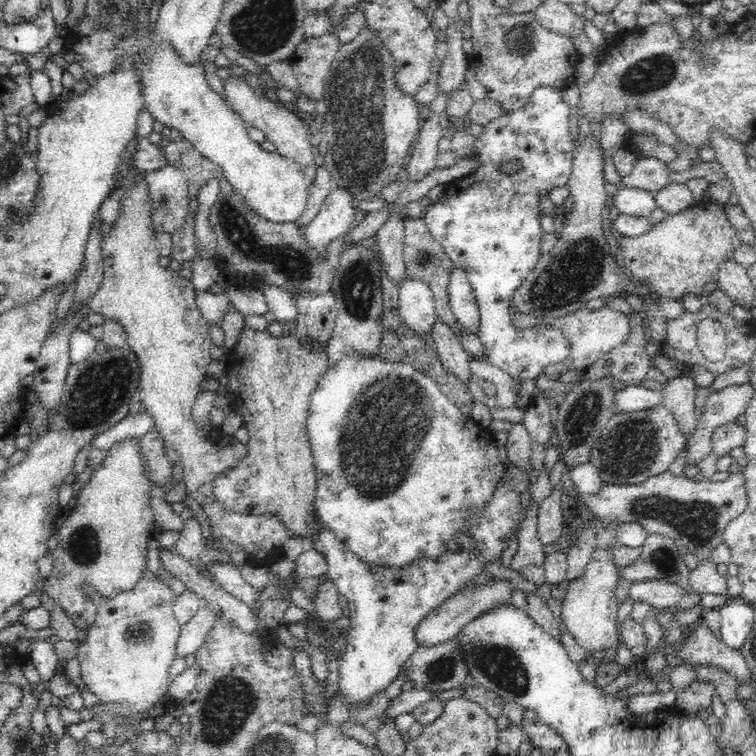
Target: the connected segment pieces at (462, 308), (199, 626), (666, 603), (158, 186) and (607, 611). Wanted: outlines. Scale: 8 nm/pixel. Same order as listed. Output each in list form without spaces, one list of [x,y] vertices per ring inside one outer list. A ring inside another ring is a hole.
[[[462,269],[452,270],[448,293],[451,311],[458,322],[463,328],[467,328],[468,333],[477,333],[480,324],[479,307]]]
[[[199,608],[190,622],[181,625],[177,640],[177,657],[184,658],[194,654],[203,643],[204,637],[215,621],[213,608]]]
[[[642,580],[631,584],[629,596],[632,602],[646,602],[651,608],[675,608],[685,590],[665,580]]]
[[[175,166],[147,172],[150,202],[153,204],[153,228],[172,236],[182,229],[189,212],[189,190],[184,173]]]
[[[598,547],[593,550],[582,576],[568,582],[566,598],[562,600],[558,609],[558,616],[564,622],[566,629],[580,647],[586,650],[587,655],[608,648],[616,650],[619,643],[620,626],[616,624],[616,620],[620,603],[614,593],[619,574],[613,549]]]

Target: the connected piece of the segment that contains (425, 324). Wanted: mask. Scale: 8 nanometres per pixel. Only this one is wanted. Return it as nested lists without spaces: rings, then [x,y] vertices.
[[[408,277],[399,288],[399,312],[403,324],[415,335],[425,339],[433,334],[435,315],[434,295],[420,279]]]

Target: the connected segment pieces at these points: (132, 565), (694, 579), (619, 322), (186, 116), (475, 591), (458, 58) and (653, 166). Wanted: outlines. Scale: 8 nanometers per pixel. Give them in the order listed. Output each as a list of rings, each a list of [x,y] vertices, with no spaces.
[[[138,439],[120,440],[108,449],[102,463],[96,467],[90,480],[84,485],[77,504],[62,526],[59,528],[58,540],[52,555],[53,567],[50,576],[41,581],[39,592],[46,592],[63,608],[78,631],[92,626],[98,608],[96,604],[82,593],[82,585],[90,584],[100,596],[114,598],[121,592],[134,588],[143,570],[147,568],[148,538],[154,528],[152,509],[150,509],[151,496],[155,496],[151,481],[143,474],[143,463],[140,462]]]
[[[740,470],[722,481],[712,482],[704,478],[694,481],[688,477],[678,477],[664,471],[650,476],[640,484],[607,484],[602,486],[600,495],[582,495],[582,505],[588,507],[592,515],[610,517],[620,523],[640,523],[649,534],[661,534],[673,538],[684,545],[699,563],[691,570],[688,583],[692,590],[702,594],[727,594],[728,575],[716,570],[716,563],[710,559],[712,548],[723,542],[723,532],[730,519],[738,516],[747,506],[745,476]]]
[[[607,305],[599,309],[580,308],[560,318],[551,320],[552,327],[559,330],[568,340],[570,353],[569,356],[560,363],[547,367],[542,373],[552,376],[556,373],[566,373],[570,369],[584,371],[588,366],[592,366],[598,360],[624,344],[630,336],[631,326],[628,314],[610,309]]]
[[[171,47],[159,51],[140,72],[144,85],[145,109],[154,120],[176,128],[205,159],[222,167],[230,185],[244,197],[246,204],[272,223],[295,223],[307,208],[309,180],[300,165],[278,152],[268,152],[247,133],[247,126],[206,83],[205,70],[197,64],[183,66]]]
[[[492,580],[483,582],[474,588],[466,587],[463,591],[458,591],[456,595],[444,600],[438,608],[435,608],[422,620],[417,628],[418,645],[434,646],[454,639],[458,632],[480,616],[502,606],[509,606],[514,590],[516,590],[516,586],[512,580]]]
[[[451,21],[444,33],[447,46],[447,56],[443,58],[439,70],[438,85],[446,98],[449,94],[464,83],[464,73],[469,67],[468,54],[464,52],[462,43],[465,42],[462,35],[463,22]]]
[[[646,157],[633,164],[632,171],[621,177],[621,183],[616,185],[618,188],[639,188],[654,193],[668,184],[675,184],[670,176],[674,176],[674,172],[666,167],[666,162],[655,157]]]

